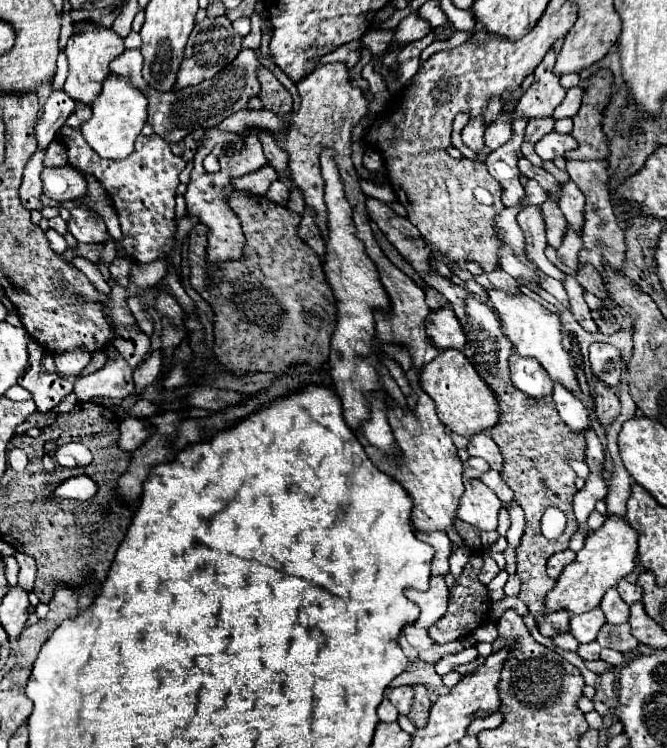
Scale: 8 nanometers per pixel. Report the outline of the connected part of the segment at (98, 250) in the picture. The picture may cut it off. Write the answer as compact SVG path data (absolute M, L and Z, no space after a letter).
M78 244L78 256L84 256L92 262L98 262L102 256L104 244Z

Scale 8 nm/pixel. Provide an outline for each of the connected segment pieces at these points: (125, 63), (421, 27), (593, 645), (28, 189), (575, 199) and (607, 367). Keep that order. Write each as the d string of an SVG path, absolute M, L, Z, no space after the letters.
M124 50L124 54L110 64L110 70L118 76L126 76L130 80L130 84L134 84L138 90L144 90L140 50Z
M412 12L410 16L406 16L398 24L392 44L406 44L406 42L412 42L412 40L420 40L428 32L430 32L430 24L426 20L422 20L422 18L418 18L416 12Z
M594 640L594 642L590 642L590 644L580 644L580 648L578 648L578 656L582 658L582 660L598 660L600 658L600 644Z
M36 150L34 156L30 158L30 162L26 164L24 170L24 178L20 184L20 200L28 210L40 210L42 202L42 180L40 180L40 172L44 170L44 150Z
M570 180L562 186L562 212L570 226L582 226L584 224L584 196L578 190L578 186Z
M594 342L590 346L590 366L594 376L604 380L608 386L616 386L622 376L622 354L618 348L606 342Z

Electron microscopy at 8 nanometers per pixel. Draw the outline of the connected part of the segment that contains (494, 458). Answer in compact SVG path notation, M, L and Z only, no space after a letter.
M476 434L476 436L470 438L470 442L468 442L468 454L470 456L484 458L494 470L500 470L502 468L500 450L494 444L494 440L490 436L486 436L486 434Z

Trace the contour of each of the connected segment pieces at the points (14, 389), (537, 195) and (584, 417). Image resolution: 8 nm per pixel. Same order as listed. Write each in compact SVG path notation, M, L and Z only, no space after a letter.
M18 384L9 388L6 391L5 396L12 401L24 401L32 398L32 394Z
M528 179L526 184L526 196L522 200L524 204L542 205L547 199L547 194L544 192L540 184L534 179Z
M554 384L552 398L556 402L560 418L566 422L570 432L584 436L590 428L590 418L588 418L588 408L582 404L582 400L572 396L564 386L558 384Z

